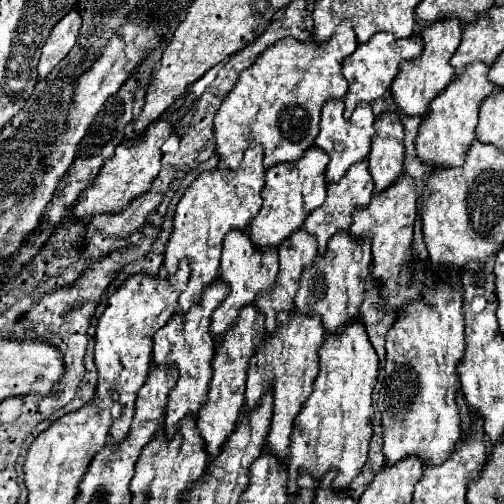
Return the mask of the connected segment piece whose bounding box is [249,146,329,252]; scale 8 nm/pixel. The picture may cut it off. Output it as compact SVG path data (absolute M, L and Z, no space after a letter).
M313 146L303 154L301 160L283 162L267 170L267 180L261 190L261 212L249 224L249 238L257 250L263 252L265 248L279 248L293 232L303 226L305 218L325 202L327 182L323 180L323 172L327 162L329 156L325 156L325 152L319 152L319 148Z

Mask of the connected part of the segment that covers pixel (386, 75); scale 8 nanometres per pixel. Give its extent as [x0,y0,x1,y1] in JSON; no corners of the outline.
[343,32,423,120]

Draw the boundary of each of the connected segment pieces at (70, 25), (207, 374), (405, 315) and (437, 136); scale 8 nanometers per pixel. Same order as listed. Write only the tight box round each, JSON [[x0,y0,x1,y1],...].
[[39,10,81,80],[153,280,229,440],[377,276,465,466],[415,62,495,168]]

